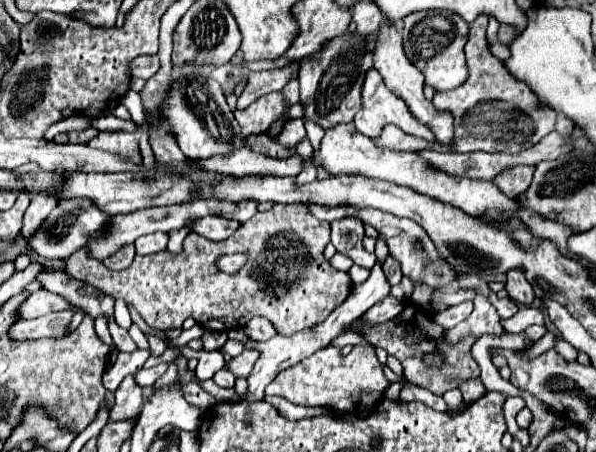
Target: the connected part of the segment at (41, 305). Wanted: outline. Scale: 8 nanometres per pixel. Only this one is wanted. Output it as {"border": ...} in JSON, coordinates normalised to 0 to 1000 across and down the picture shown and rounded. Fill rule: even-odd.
{"border":[[[72,639],[72,644],[59,644],[42,666],[42,675],[35,679],[35,701],[59,706],[59,701],[69,701],[69,697],[76,697],[82,688],[106,688],[106,684],[136,688],[136,684],[109,670],[109,662],[102,662],[102,653],[92,653],[92,648],[82,648],[79,639]]]}

